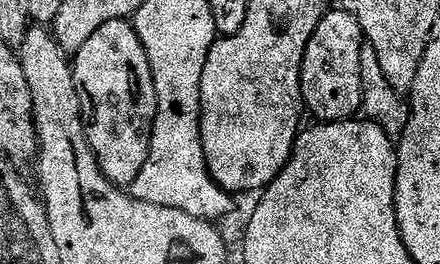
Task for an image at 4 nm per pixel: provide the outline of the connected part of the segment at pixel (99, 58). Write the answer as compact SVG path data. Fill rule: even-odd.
M112 19L99 25L99 29L95 29L91 37L87 37L83 49L79 49L72 56L71 66L75 93L81 106L81 120L93 155L102 173L112 183L122 189L129 189L147 161L149 146L152 143L153 122L157 116L155 81L151 73L151 61L147 61L147 49L143 49L143 41L139 41L137 30L129 19Z

